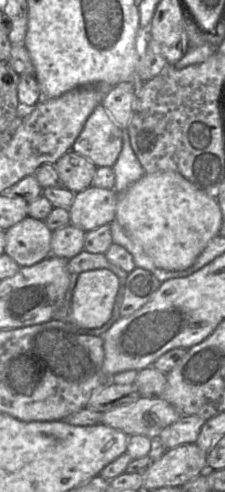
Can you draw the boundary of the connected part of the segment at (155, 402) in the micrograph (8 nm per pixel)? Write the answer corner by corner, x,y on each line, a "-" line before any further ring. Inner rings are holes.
140,397
138,400
102,413
101,423
128,436
144,435
158,439
160,433
181,417
179,411
163,397

